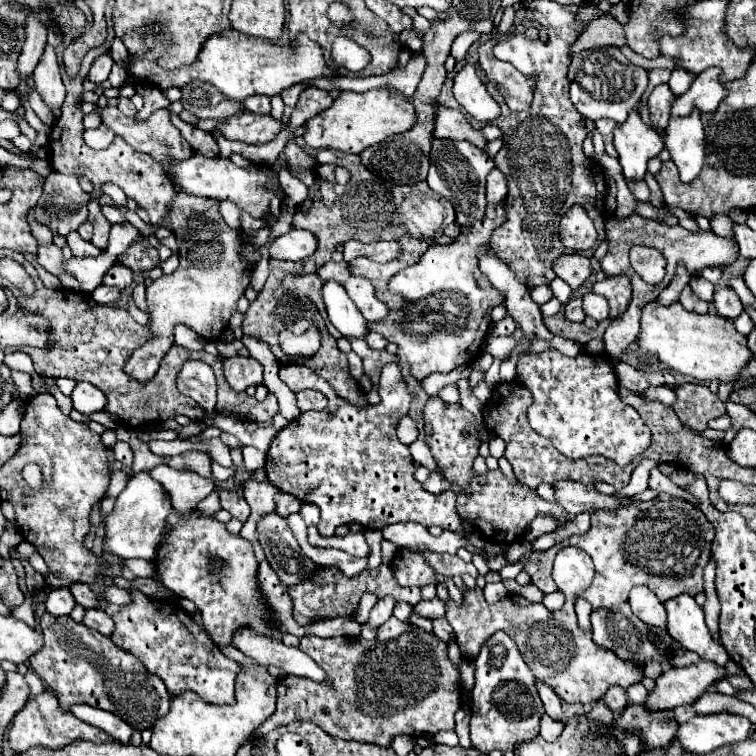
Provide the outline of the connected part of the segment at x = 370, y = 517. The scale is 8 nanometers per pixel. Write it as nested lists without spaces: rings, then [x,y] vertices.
[[[386,364],[380,376],[380,392],[384,398],[378,406],[354,406],[348,400],[342,400],[336,390],[318,374],[314,374],[306,366],[288,366],[280,370],[280,378],[286,382],[294,393],[305,389],[317,390],[328,398],[328,408],[322,412],[304,412],[296,420],[292,420],[284,430],[276,434],[270,444],[266,456],[266,476],[268,480],[286,494],[300,498],[302,502],[312,502],[320,508],[322,518],[318,522],[320,536],[334,536],[334,530],[342,524],[358,522],[364,528],[380,530],[388,524],[396,522],[418,522],[422,526],[440,526],[446,530],[464,530],[462,518],[456,514],[454,500],[456,494],[452,490],[434,496],[422,488],[420,482],[414,480],[414,466],[408,446],[404,446],[396,436],[396,422],[402,414],[408,414],[412,394],[404,382],[402,370],[398,364]]]

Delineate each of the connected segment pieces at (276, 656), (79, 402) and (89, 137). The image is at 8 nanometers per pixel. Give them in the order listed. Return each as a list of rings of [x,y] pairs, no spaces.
[[[240,628],[236,630],[236,634],[232,634],[232,640],[234,640],[232,642],[234,648],[238,648],[244,656],[252,658],[262,666],[272,664],[286,670],[288,674],[304,676],[314,682],[326,680],[326,672],[322,672],[322,668],[318,668],[318,664],[314,664],[310,656],[306,656],[298,648],[284,646],[282,640],[274,636],[258,634],[254,628],[246,628],[246,630]]]
[[[78,382],[74,392],[72,392],[72,402],[74,402],[74,410],[88,416],[92,412],[104,410],[104,406],[108,404],[108,398],[98,388],[94,388],[92,384]]]
[[[104,124],[94,130],[84,130],[84,142],[94,150],[104,150],[114,140],[114,132]]]

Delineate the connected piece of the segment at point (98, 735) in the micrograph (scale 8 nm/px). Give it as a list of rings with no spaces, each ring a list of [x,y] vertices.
[[[44,690],[40,696],[30,696],[26,706],[14,716],[14,720],[10,724],[10,730],[8,730],[8,742],[10,742],[10,748],[16,754],[18,752],[22,754],[22,752],[30,750],[34,746],[58,750],[58,748],[64,748],[64,746],[76,742],[76,740],[90,740],[90,742],[102,744],[102,742],[110,742],[112,738],[106,732],[102,732],[102,730],[78,720],[70,712],[62,710],[60,704],[58,704],[58,698],[48,690]]]

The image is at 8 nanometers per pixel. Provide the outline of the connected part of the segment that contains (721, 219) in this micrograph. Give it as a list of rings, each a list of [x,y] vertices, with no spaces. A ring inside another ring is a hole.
[[[714,216],[710,218],[710,228],[714,234],[730,238],[732,236],[732,220],[728,216],[718,216],[718,220],[714,220]]]

